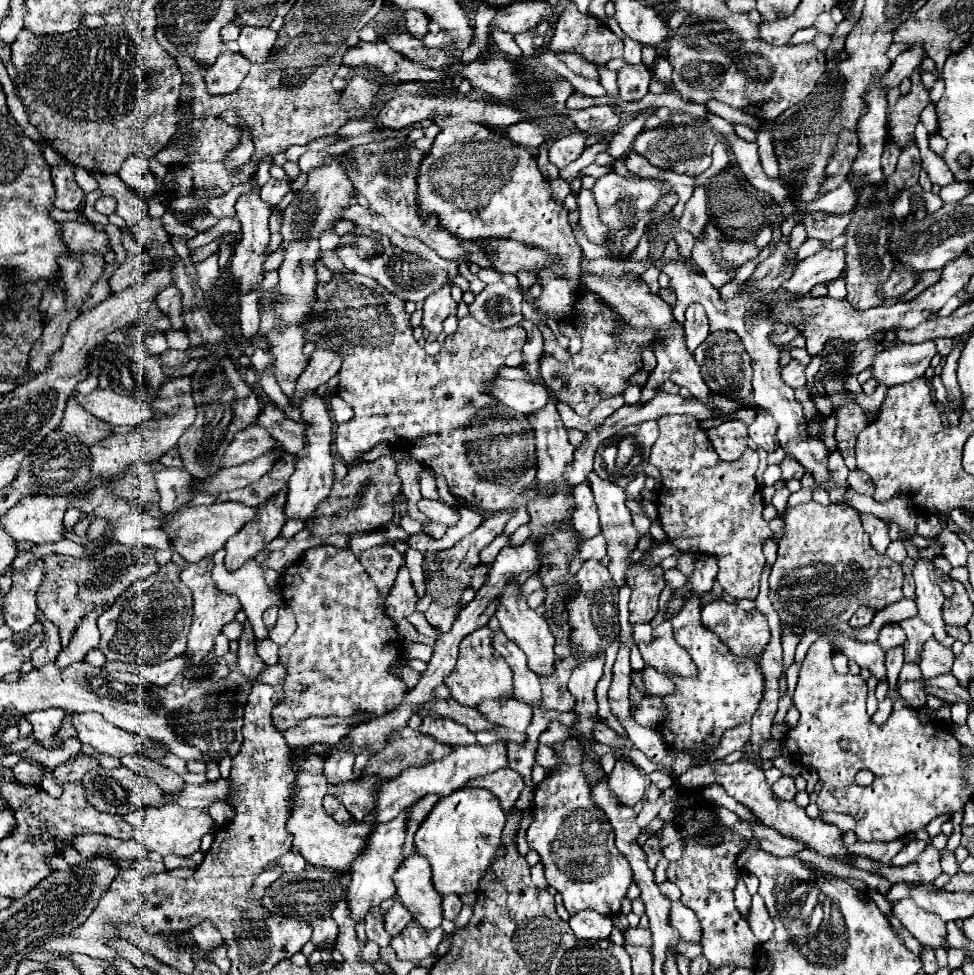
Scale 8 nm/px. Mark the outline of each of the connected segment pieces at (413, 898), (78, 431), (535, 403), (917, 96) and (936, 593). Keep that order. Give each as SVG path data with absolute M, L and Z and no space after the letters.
M412 854L394 874L398 900L410 910L414 920L424 930L434 930L442 924L442 896L432 886L432 870L424 856Z
M70 396L66 402L66 412L64 412L60 430L76 436L86 446L96 444L100 438L106 438L112 432L108 422L92 416L88 410L84 410L82 404L74 396Z
M496 378L496 382L492 382L486 390L494 394L498 400L502 400L506 406L510 406L516 414L538 412L546 406L546 402L552 396L546 386L506 378Z
M915 70L910 78L910 92L898 98L896 106L890 108L888 118L888 138L894 140L900 148L904 148L910 140L914 140L914 128L920 119L921 102L923 96L927 95L919 70Z
M916 560L914 566L914 582L916 582L916 606L918 606L918 618L932 626L934 638L944 644L952 646L954 638L946 632L944 620L940 618L940 606L944 604L944 594L940 592L940 586L934 578L934 564L930 560Z

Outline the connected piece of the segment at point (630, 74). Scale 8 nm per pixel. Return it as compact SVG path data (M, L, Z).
M644 64L636 66L624 66L618 72L618 88L620 88L620 98L626 102L634 102L646 96L648 84L652 80L650 70Z

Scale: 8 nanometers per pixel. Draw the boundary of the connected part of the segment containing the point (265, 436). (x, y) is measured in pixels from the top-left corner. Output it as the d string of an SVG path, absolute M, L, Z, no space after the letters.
M256 424L252 428L244 428L234 436L234 442L228 444L222 458L222 468L230 468L234 464L258 458L260 452L268 450L270 446L274 446L274 438L268 434L266 428Z

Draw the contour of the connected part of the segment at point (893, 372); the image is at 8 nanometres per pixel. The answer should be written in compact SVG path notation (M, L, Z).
M932 340L922 344L900 342L876 354L870 366L870 372L878 384L884 384L884 386L902 384L912 378L920 378L930 366L930 360L934 354L936 354L936 346Z

